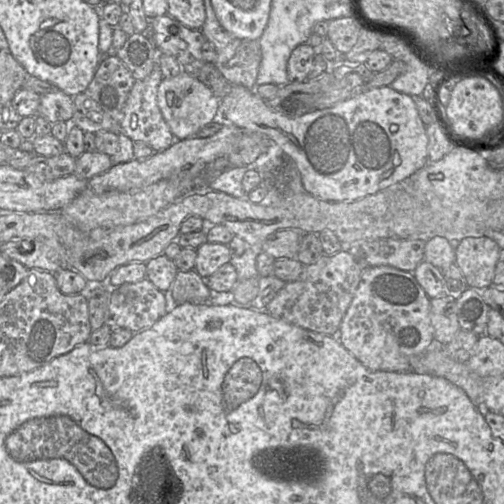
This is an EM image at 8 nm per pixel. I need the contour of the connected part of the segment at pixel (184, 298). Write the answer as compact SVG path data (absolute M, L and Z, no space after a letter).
M194 269L189 271L178 270L168 294L171 303L204 304L210 302L214 293Z

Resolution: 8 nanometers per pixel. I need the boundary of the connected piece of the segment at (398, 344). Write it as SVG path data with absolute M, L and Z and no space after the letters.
M392 266L363 269L359 285L341 321L338 340L372 371L409 371L409 358L435 345L430 298L412 272Z

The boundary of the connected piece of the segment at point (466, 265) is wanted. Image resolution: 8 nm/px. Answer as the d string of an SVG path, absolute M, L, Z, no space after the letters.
M466 236L455 249L455 263L468 287L484 290L493 285L500 247L487 236Z

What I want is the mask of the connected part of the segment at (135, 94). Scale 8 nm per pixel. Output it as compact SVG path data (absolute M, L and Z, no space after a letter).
M158 59L158 63L155 64L152 72L146 78L135 81L124 106L124 117L119 125L120 133L123 133L133 142L140 141L146 143L154 150L154 152L162 151L170 147L173 143L173 134L165 122L157 104L157 89L162 79L163 76L160 70Z

